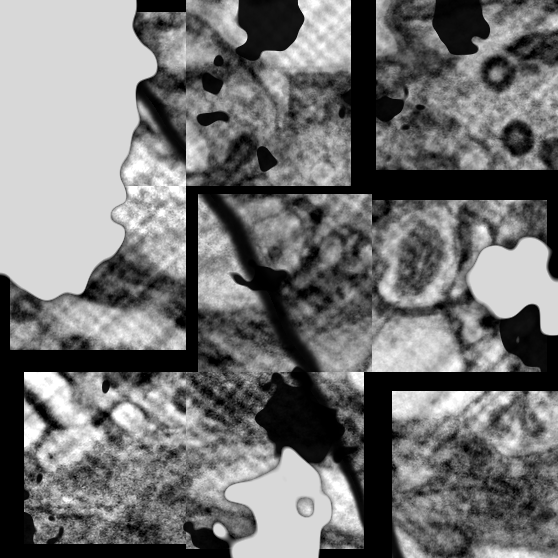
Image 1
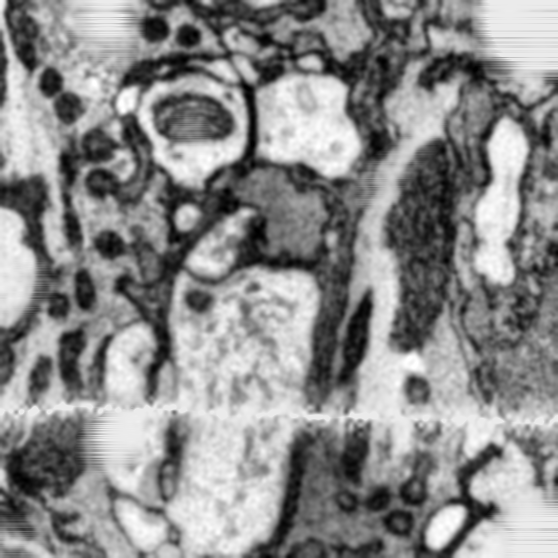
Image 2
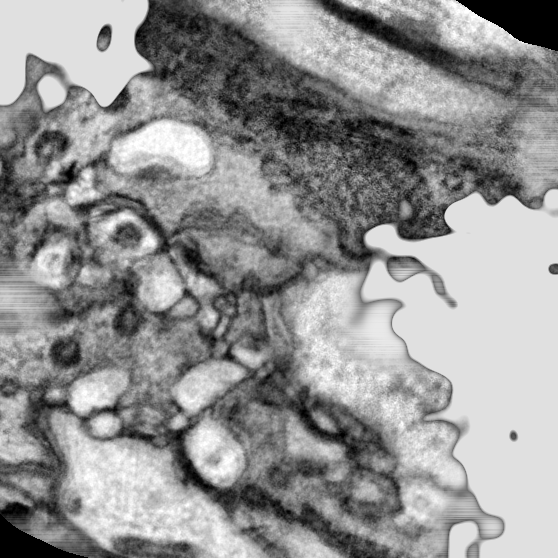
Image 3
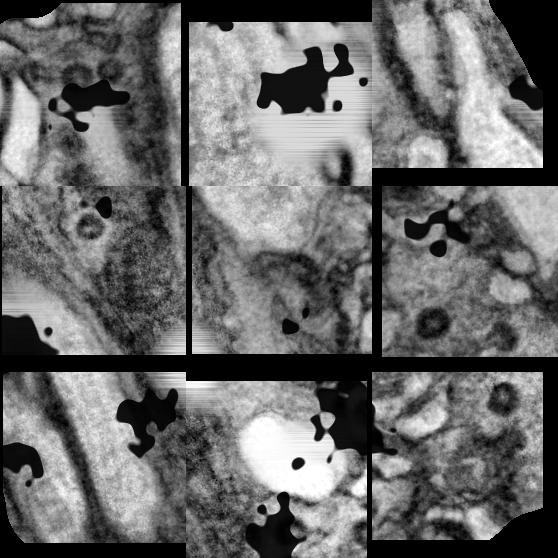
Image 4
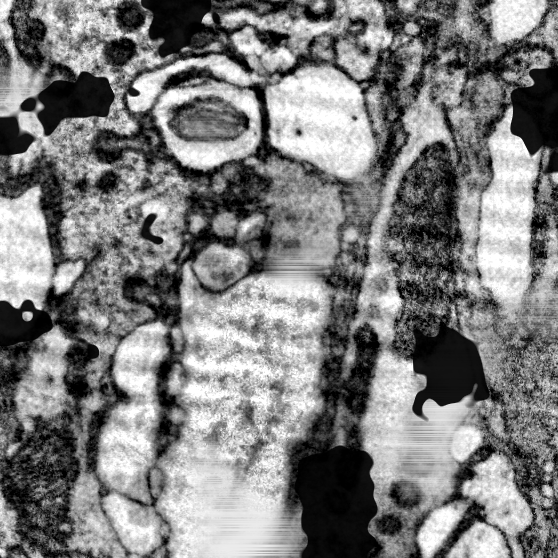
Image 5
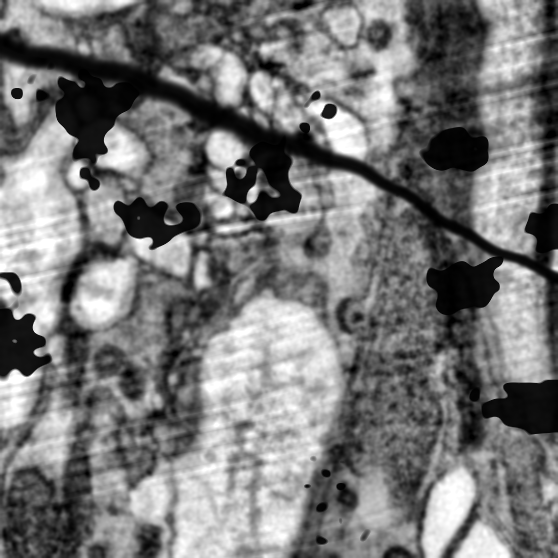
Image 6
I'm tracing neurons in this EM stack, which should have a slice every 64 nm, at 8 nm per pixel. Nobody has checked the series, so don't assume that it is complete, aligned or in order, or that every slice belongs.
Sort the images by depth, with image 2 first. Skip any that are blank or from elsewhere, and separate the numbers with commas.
2, 5, 1, 4, 3, 6

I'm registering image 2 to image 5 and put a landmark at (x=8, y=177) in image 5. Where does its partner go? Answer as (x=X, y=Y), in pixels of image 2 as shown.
(x=0, y=177)

